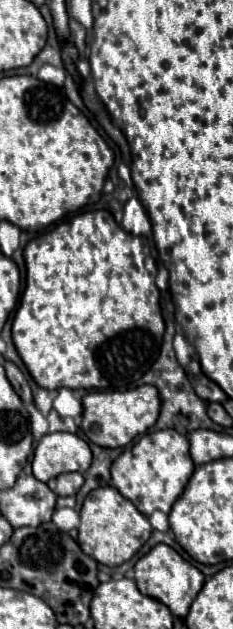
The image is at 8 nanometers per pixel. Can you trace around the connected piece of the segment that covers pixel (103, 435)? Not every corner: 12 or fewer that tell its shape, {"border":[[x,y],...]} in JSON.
{"border":[[155,386],[83,396],[81,430],[123,448],[155,426]]}

